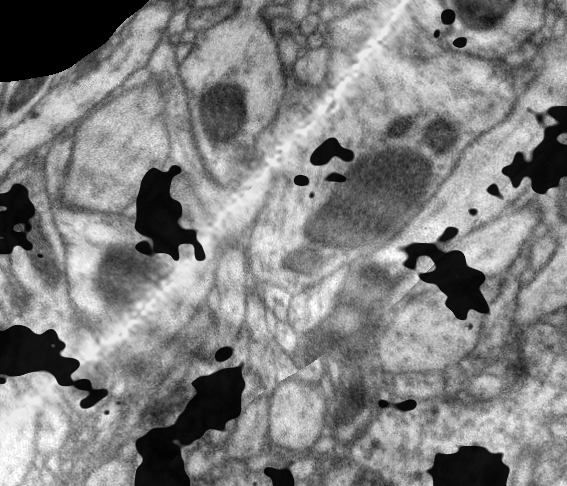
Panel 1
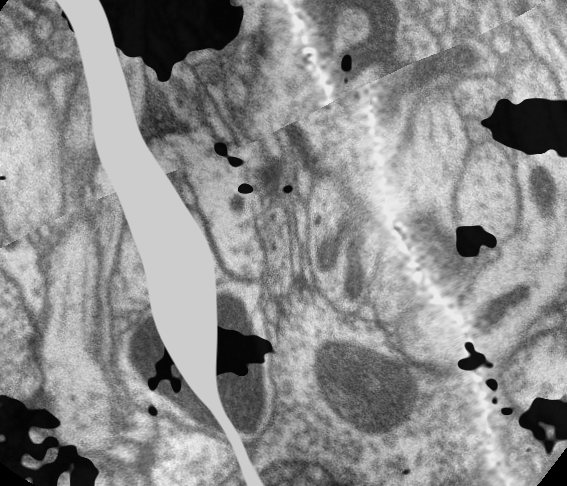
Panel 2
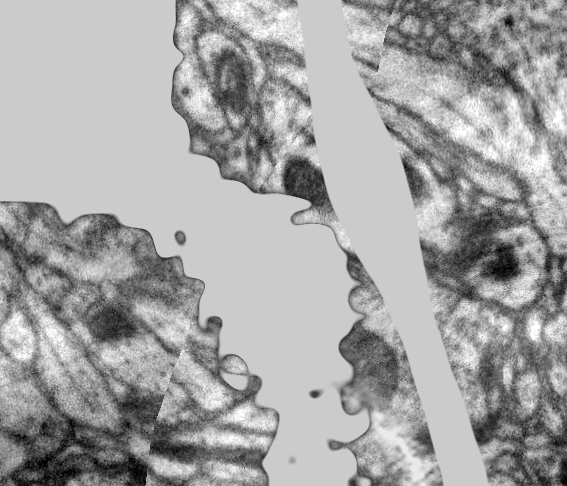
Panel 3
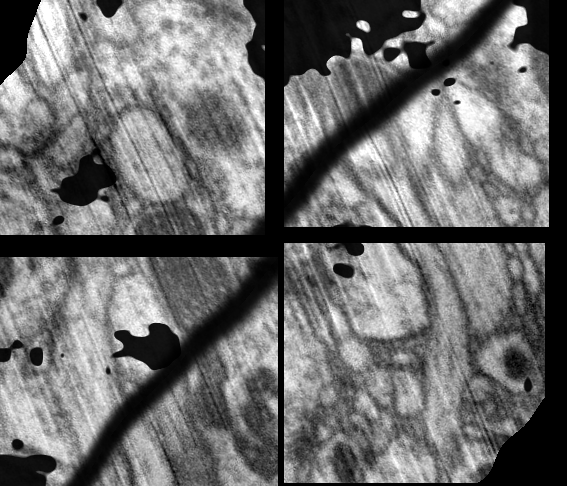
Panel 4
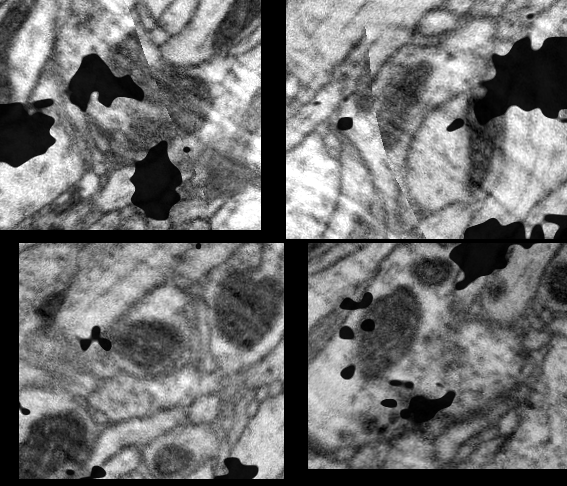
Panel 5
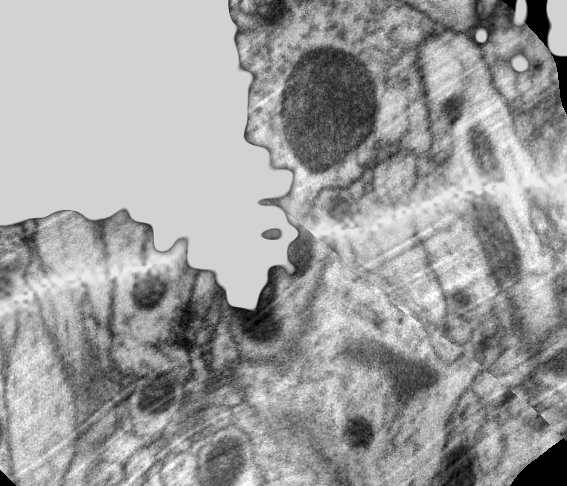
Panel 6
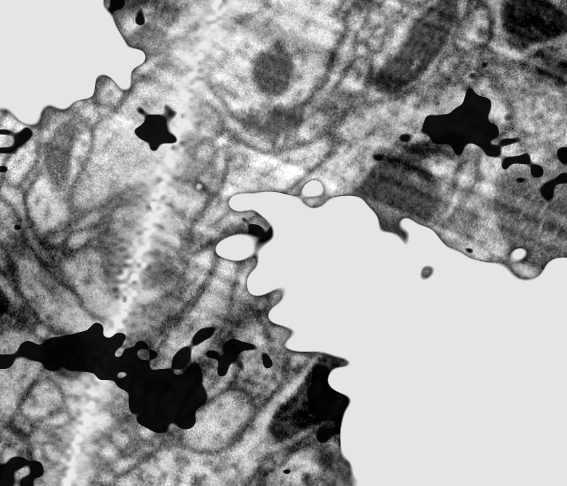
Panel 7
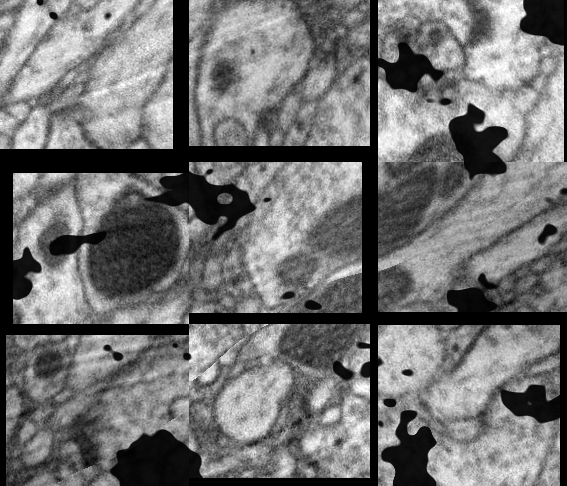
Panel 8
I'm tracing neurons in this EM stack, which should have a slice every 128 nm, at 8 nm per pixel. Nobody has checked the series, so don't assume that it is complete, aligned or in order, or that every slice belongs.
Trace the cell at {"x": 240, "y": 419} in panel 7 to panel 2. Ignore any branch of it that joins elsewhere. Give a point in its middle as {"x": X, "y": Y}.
{"x": 441, "y": 336}

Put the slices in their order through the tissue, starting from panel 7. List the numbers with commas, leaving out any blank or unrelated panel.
7, 1, 8, 4, 2, 6, 3, 5

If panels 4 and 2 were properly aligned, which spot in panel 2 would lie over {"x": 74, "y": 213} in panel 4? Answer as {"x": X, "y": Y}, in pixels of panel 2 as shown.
{"x": 530, "y": 284}

